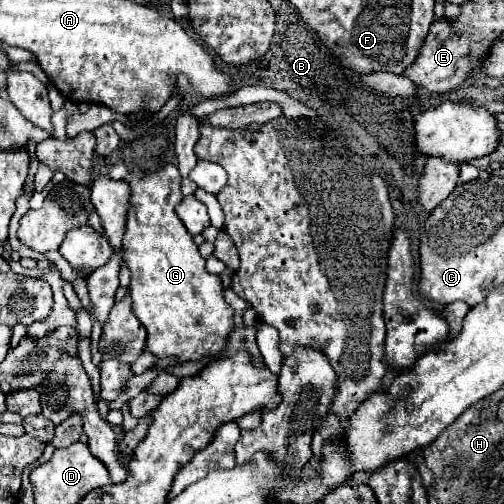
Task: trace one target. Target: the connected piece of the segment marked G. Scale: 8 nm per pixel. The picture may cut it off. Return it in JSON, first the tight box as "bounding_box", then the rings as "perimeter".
{"bounding_box":[123,163,233,363],"perimeter":[[[165,163],[155,171],[131,169],[125,181],[131,187],[131,207],[127,213],[127,231],[123,237],[123,261],[131,271],[129,293],[133,297],[133,313],[147,329],[145,347],[159,359],[177,357],[179,363],[201,361],[205,357],[219,357],[227,347],[227,337],[233,331],[233,309],[223,299],[223,285],[219,275],[205,269],[205,259],[199,255],[193,237],[185,231],[175,207],[181,203],[181,175],[175,165]]]}

